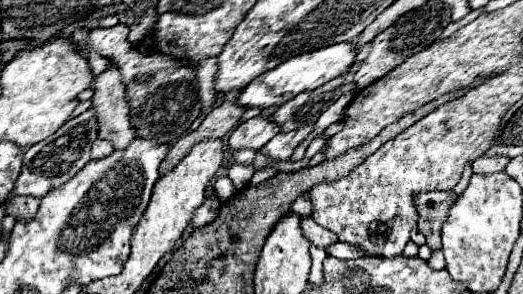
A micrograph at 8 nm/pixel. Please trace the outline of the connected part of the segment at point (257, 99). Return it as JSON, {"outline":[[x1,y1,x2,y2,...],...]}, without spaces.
{"outline":[[343,42,343,44,335,44,335,46,325,46,307,54,299,54,293,56,291,60,285,60,283,64,275,66,271,72,265,72,263,76,255,78,247,88,241,90,241,94,237,96,237,104,245,106,245,108,269,108,269,106,281,106,289,100,293,100,297,94,301,92,309,92,315,90,323,84,327,84,329,80,345,74,353,62,355,62,355,44,351,42]]}

